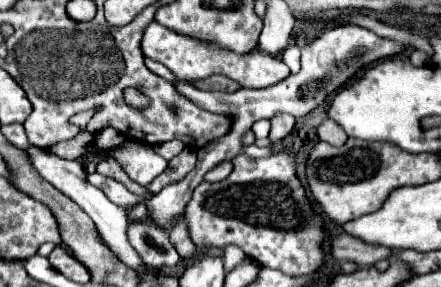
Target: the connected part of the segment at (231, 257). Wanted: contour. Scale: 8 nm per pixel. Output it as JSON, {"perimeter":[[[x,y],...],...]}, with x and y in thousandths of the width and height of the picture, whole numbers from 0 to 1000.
{"perimeter":[[[512,854],[508,861],[508,937],[512,944],[522,944],[526,930],[535,930],[549,902],[553,902],[553,882],[535,854]]]}

